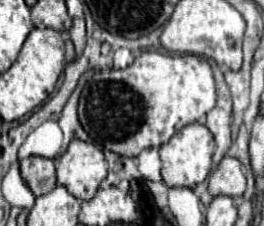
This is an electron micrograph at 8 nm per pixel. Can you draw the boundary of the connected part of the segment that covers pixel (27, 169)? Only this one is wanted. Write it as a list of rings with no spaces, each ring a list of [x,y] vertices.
[[[28,157],[20,161],[20,173],[36,197],[50,193],[56,187],[56,169],[52,159]]]

